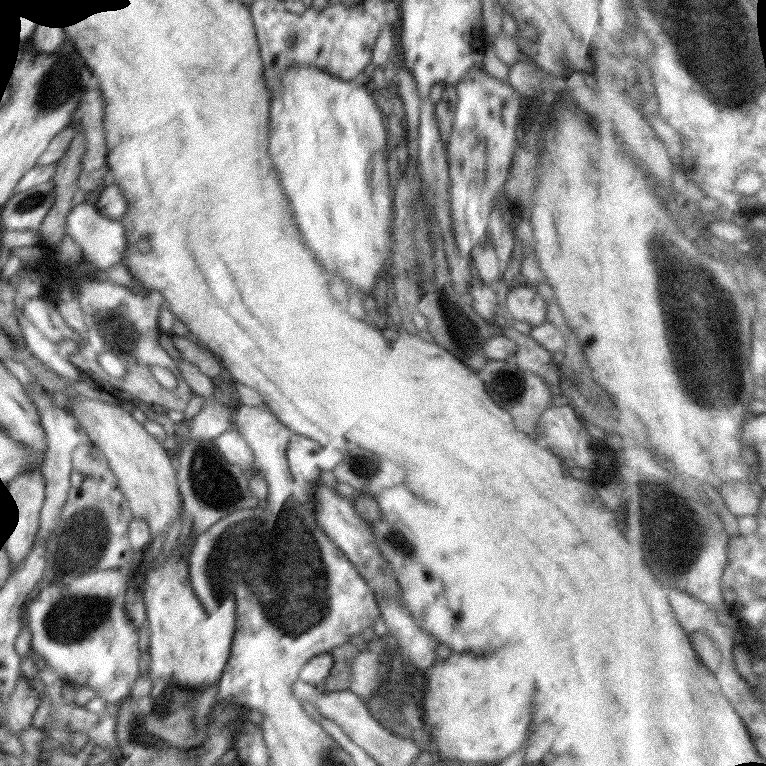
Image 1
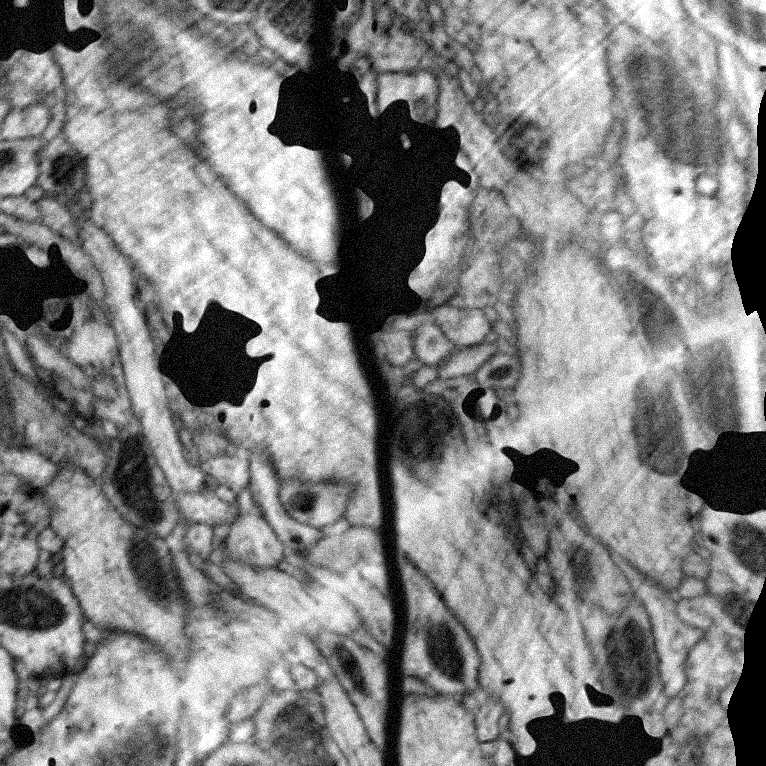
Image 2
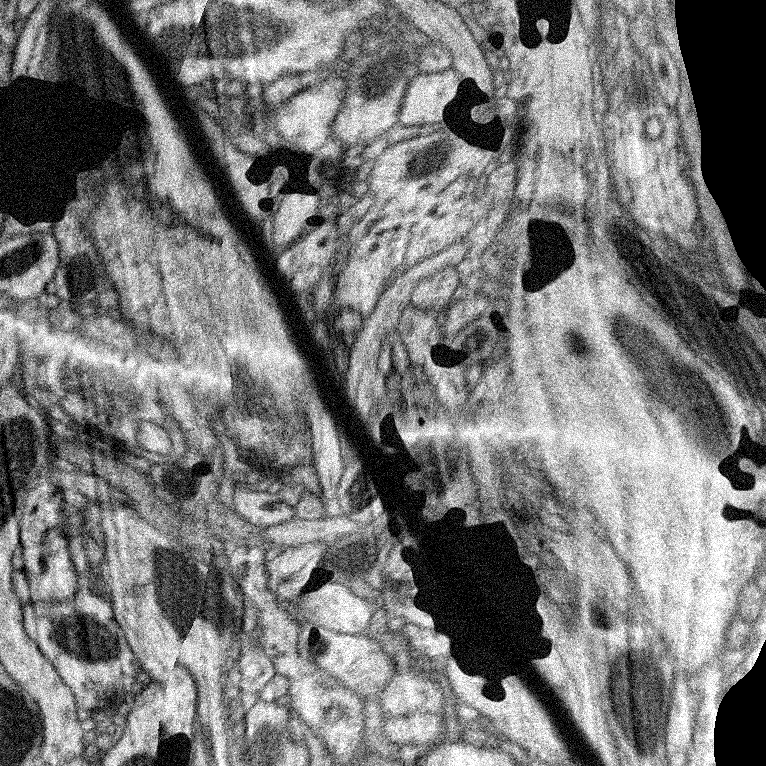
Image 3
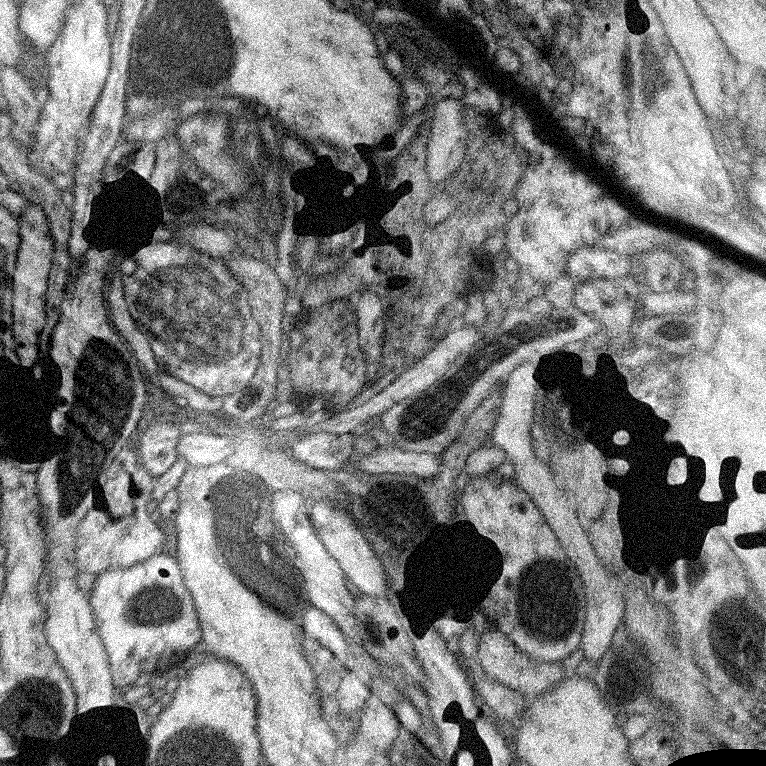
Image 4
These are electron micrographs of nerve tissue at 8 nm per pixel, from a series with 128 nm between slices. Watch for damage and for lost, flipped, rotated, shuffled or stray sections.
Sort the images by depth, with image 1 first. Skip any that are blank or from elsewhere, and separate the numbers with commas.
1, 2, 3, 4

